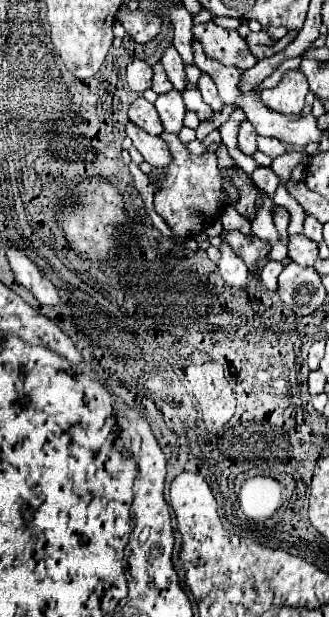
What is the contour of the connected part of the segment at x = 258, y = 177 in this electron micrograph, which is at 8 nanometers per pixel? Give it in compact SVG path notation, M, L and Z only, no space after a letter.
M257 167L251 177L255 177L255 185L261 191L267 191L269 195L275 195L275 191L277 191L277 187L281 183L281 179L273 173L271 167Z

